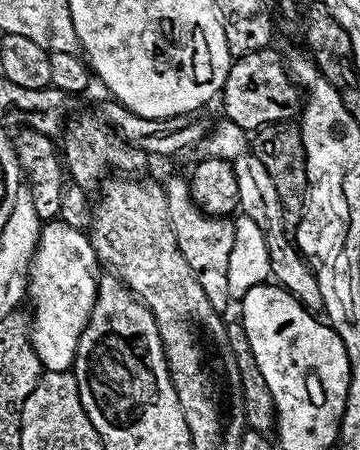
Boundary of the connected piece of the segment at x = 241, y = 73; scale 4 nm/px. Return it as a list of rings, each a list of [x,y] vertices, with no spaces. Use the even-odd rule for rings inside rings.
[[[277,48],[261,49],[260,51],[252,51],[248,55],[237,58],[231,64],[226,81],[222,84],[222,92],[220,94],[220,102],[222,101],[222,109],[225,120],[236,123],[236,127],[247,131],[259,129],[261,125],[271,125],[277,121],[289,121],[297,118],[300,113],[300,106],[303,104],[304,97],[300,92],[299,86],[293,77],[284,57],[276,51]]]

